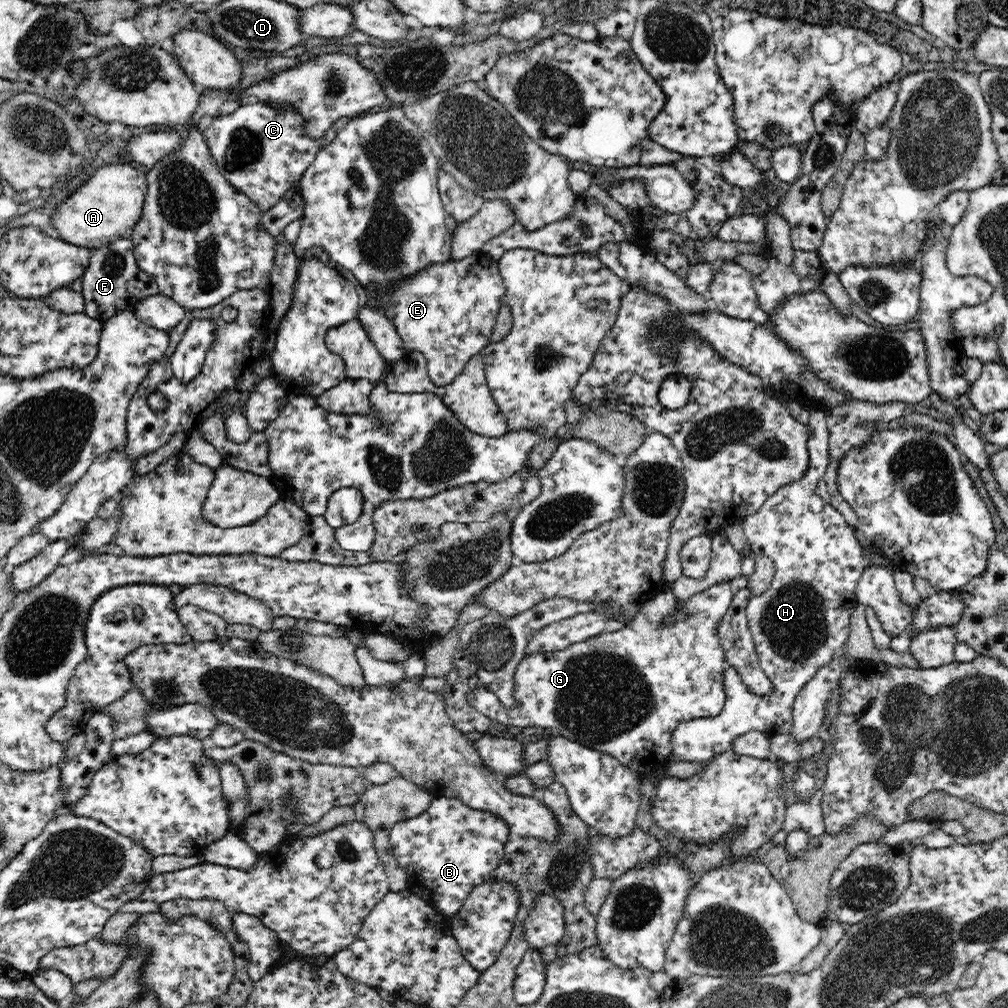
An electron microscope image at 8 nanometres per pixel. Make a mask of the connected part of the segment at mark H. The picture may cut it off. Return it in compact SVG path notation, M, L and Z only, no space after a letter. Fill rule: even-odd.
M818 410L810 411L810 438L806 440L810 464L806 474L800 481L780 488L753 515L741 520L741 527L749 542L750 548L758 556L764 555L772 560L775 572L766 592L753 595L748 601L746 614L759 665L764 674L772 681L772 693L760 696L750 692L750 689L737 677L732 668L727 666L723 672L724 693L726 702L722 712L714 718L692 719L681 722L673 732L671 761L686 761L706 763L714 756L731 748L733 740L741 734L758 729L764 731L768 738L777 734L790 734L793 725L793 706L796 695L802 690L812 676L839 654L841 646L848 640L850 630L850 615L857 605L855 588L870 564L870 555L864 551L854 530L845 521L842 513L826 503L818 495L812 494L818 482L830 466L829 429L826 413Z

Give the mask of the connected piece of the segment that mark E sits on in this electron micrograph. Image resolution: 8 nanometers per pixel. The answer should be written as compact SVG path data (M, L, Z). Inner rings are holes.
M483 250L476 251L462 260L450 260L427 266L412 276L378 289L376 283L359 286L361 303L384 313L401 336L405 351L424 354L427 371L435 387L450 386L464 371L467 362L490 344L490 337L500 308L507 304L506 287L499 273L497 260Z

